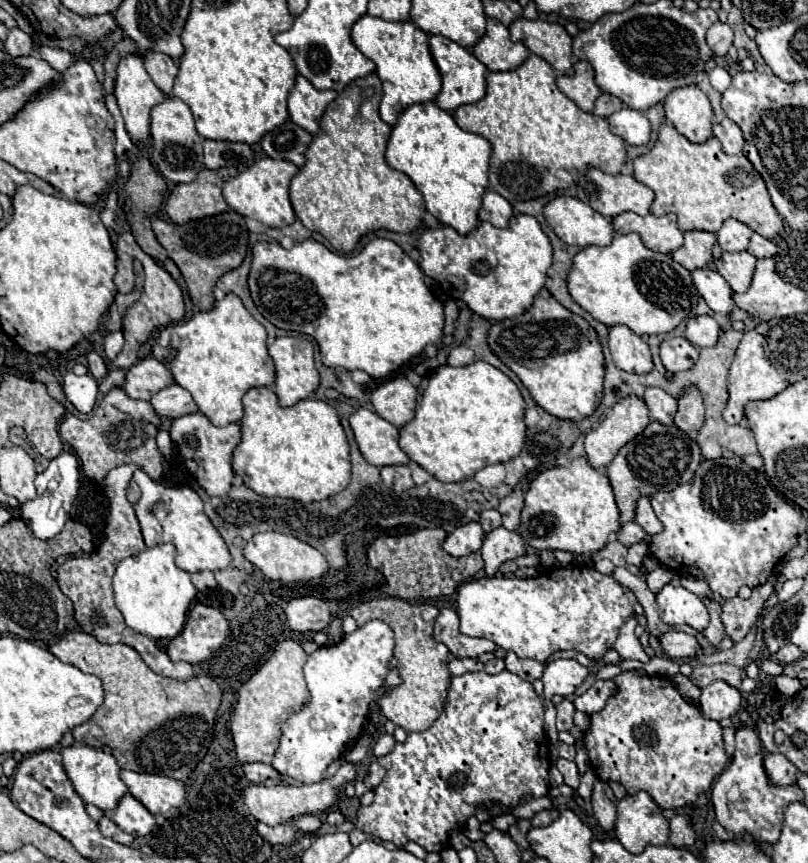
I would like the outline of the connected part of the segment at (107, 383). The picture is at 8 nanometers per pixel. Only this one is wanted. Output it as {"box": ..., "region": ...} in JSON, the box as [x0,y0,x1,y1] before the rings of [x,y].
{"box":[100,369,124,395],"region":[[[112,369],[104,379],[102,379],[102,383],[100,383],[100,395],[104,395],[104,393],[108,393],[112,387],[120,387],[124,383],[124,371],[122,369]]]}

